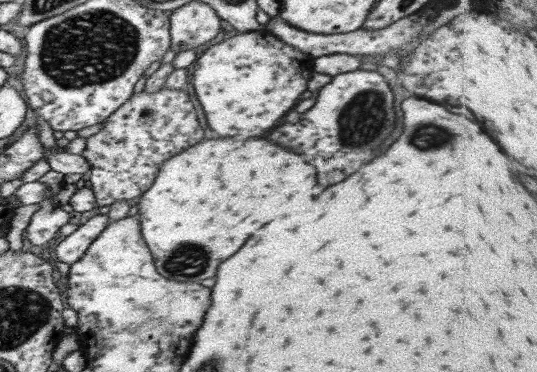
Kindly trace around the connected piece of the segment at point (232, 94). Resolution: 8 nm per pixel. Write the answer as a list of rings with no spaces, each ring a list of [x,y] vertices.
[[[265,28],[240,33],[208,48],[198,57],[192,73],[192,84],[208,117],[208,127],[216,131],[220,137],[246,137],[246,139],[270,131],[280,123],[286,111],[290,111],[298,103],[298,97],[306,91],[308,79],[315,73],[313,61],[310,55],[287,45]]]

